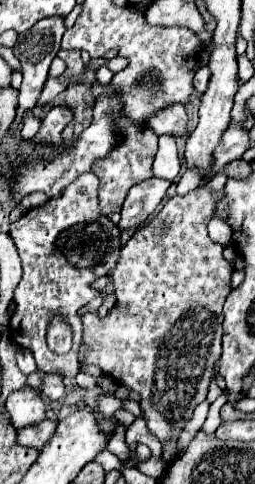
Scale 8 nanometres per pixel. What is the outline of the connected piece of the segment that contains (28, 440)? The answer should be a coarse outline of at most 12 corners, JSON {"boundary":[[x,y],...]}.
{"boundary":[[54,420],[16,430],[20,446],[42,450],[54,434]]}

